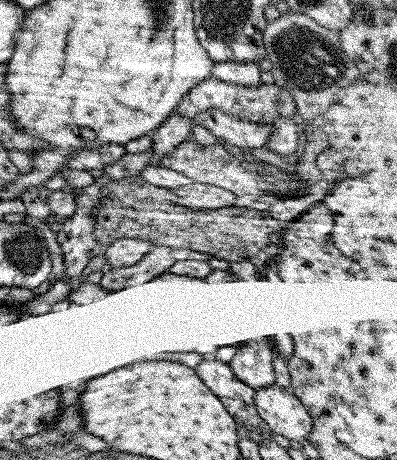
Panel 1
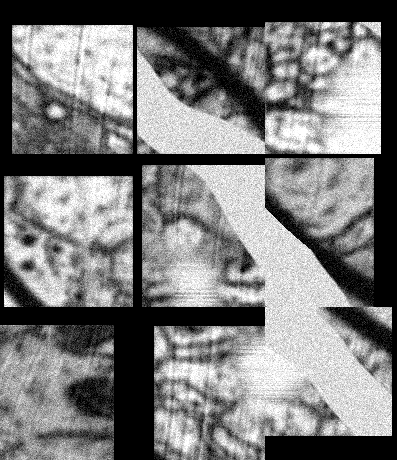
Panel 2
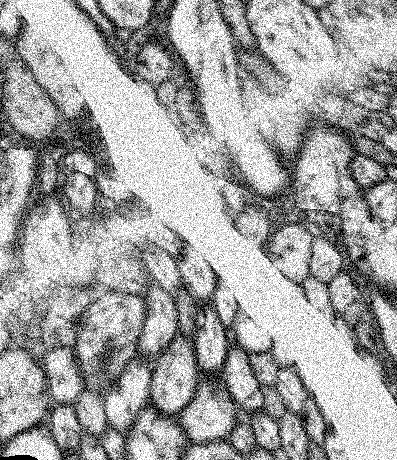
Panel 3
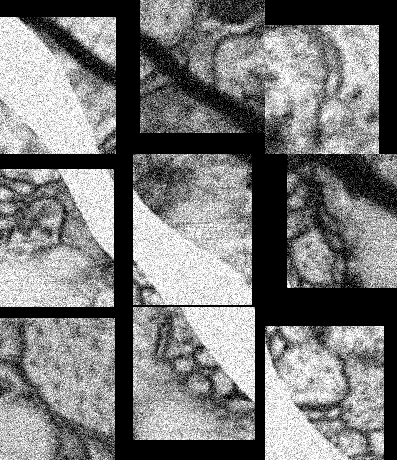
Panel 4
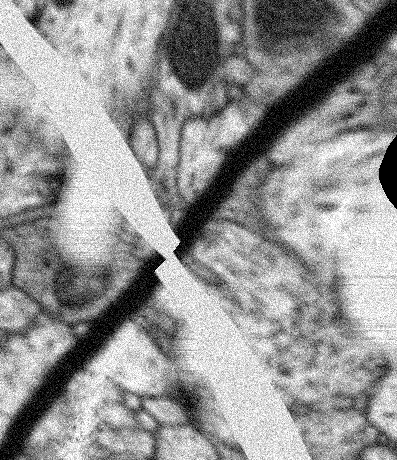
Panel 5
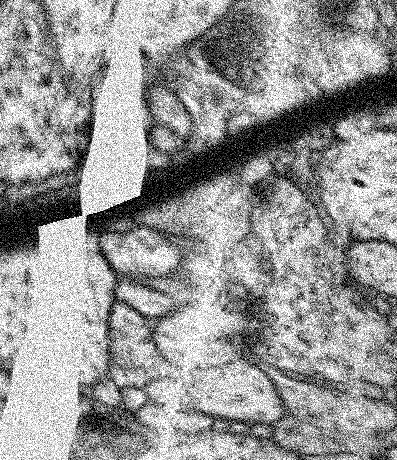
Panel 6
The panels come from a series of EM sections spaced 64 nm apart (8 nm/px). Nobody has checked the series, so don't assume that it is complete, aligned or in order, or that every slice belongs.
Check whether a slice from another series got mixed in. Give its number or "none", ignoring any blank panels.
3

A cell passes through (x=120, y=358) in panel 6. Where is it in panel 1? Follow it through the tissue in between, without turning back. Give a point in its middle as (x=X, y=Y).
(x=238, y=400)

